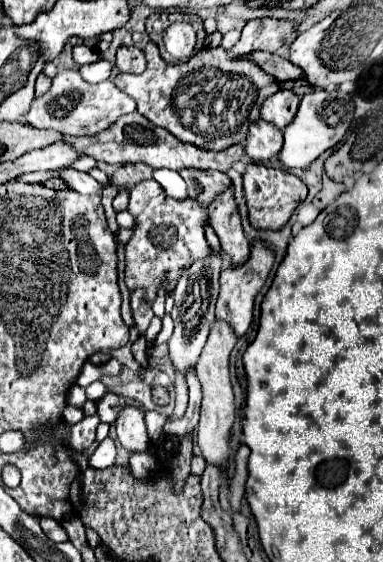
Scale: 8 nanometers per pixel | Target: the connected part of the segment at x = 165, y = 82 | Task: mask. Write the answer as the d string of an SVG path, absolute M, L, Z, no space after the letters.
M264 17L264 19L254 19L248 21L240 41L232 47L232 49L224 49L222 45L218 47L204 47L198 53L194 53L186 63L178 63L178 65L168 65L160 53L156 43L148 43L144 53L146 53L146 61L148 67L144 73L140 75L130 75L130 73L118 73L118 77L114 79L116 87L120 91L124 91L126 95L130 95L136 101L138 111L154 125L168 129L172 135L176 135L180 141L192 143L200 149L208 149L208 151L222 151L230 145L234 145L236 141L246 137L248 127L260 119L260 109L266 97L274 95L280 89L280 83L266 75L260 67L256 67L256 63L250 63L250 59L246 59L246 55L254 53L254 51L278 51L286 45L286 37L290 35L292 39L296 39L300 33L300 23L296 21L288 21L288 19L274 19L274 17Z

